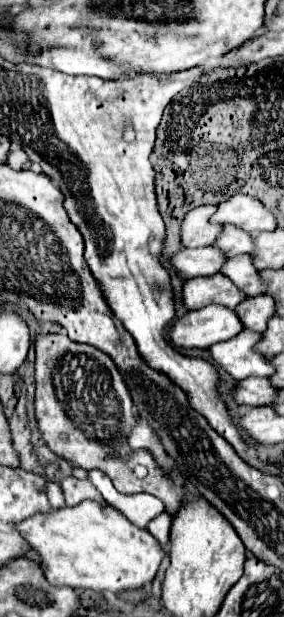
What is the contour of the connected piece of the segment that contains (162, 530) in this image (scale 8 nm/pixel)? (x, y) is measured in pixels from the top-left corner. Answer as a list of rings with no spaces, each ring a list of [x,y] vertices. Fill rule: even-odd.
[[[162,512],[162,514],[158,514],[158,518],[154,518],[154,522],[148,524],[148,532],[150,532],[162,546],[168,546],[170,524],[172,524],[172,516],[166,514],[166,512]]]

